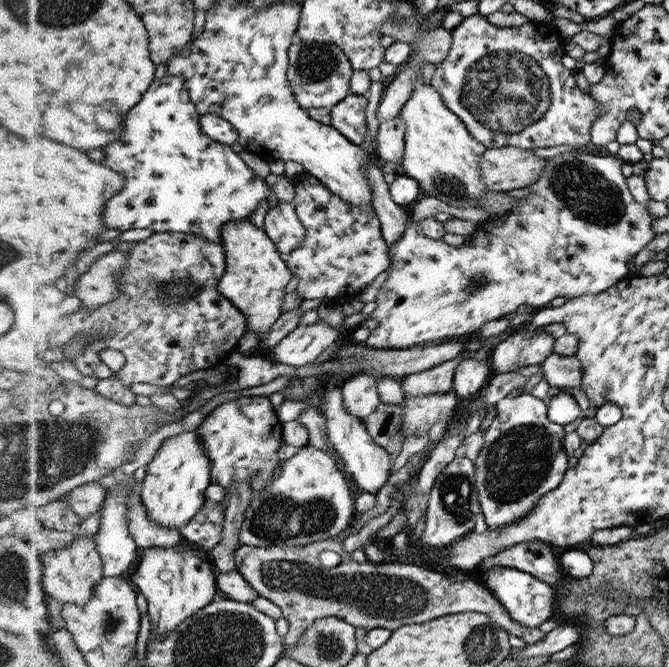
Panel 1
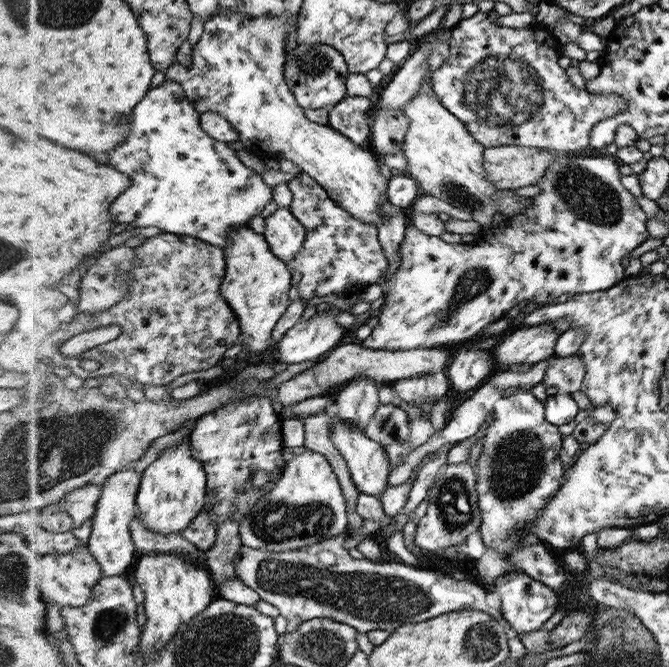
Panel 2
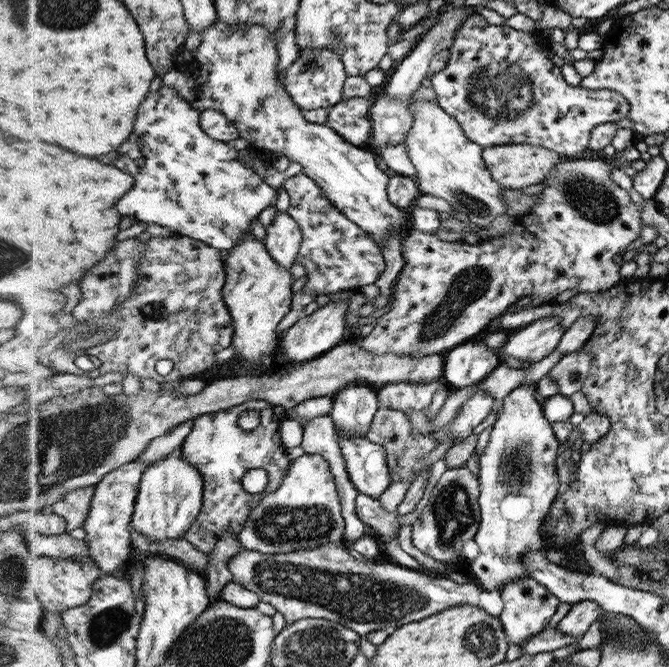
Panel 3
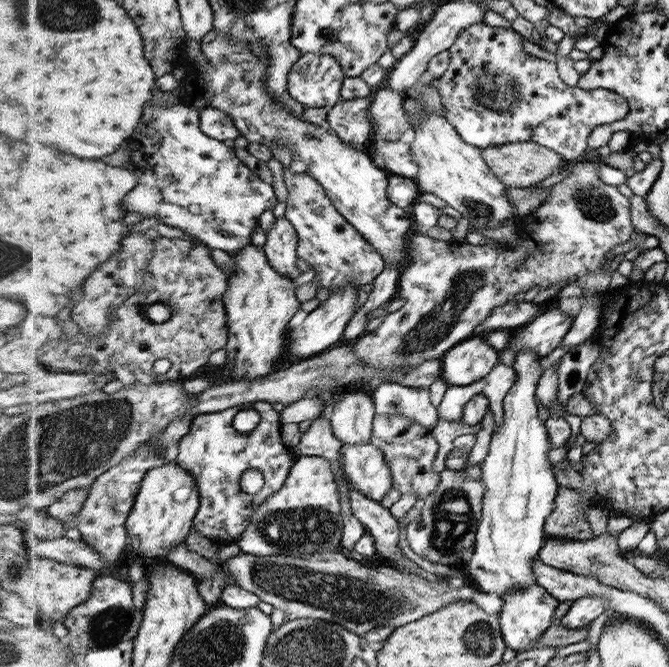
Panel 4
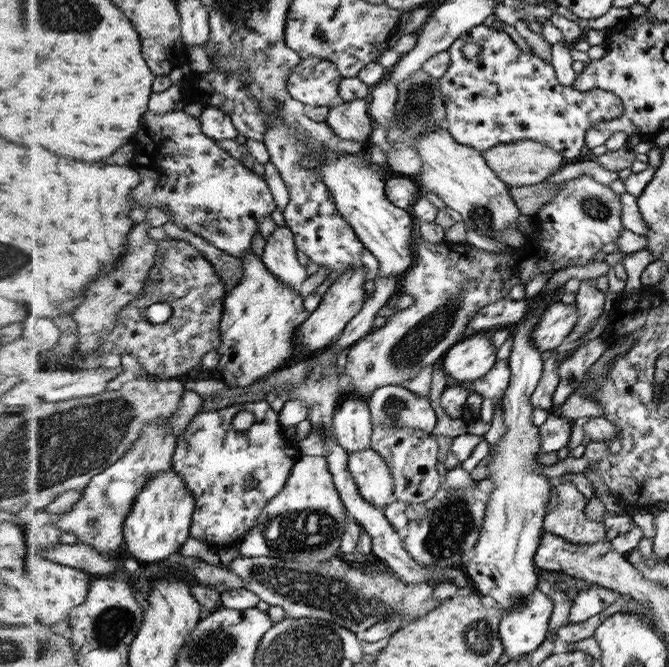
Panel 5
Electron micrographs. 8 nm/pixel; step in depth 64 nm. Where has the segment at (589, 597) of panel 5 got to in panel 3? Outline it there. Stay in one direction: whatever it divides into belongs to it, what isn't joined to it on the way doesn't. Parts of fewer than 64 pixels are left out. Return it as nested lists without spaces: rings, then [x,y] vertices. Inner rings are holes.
[[[598,601],[574,602],[566,616],[557,624],[556,630],[562,634],[580,638],[590,628],[590,624],[598,621],[603,614],[604,610]]]

